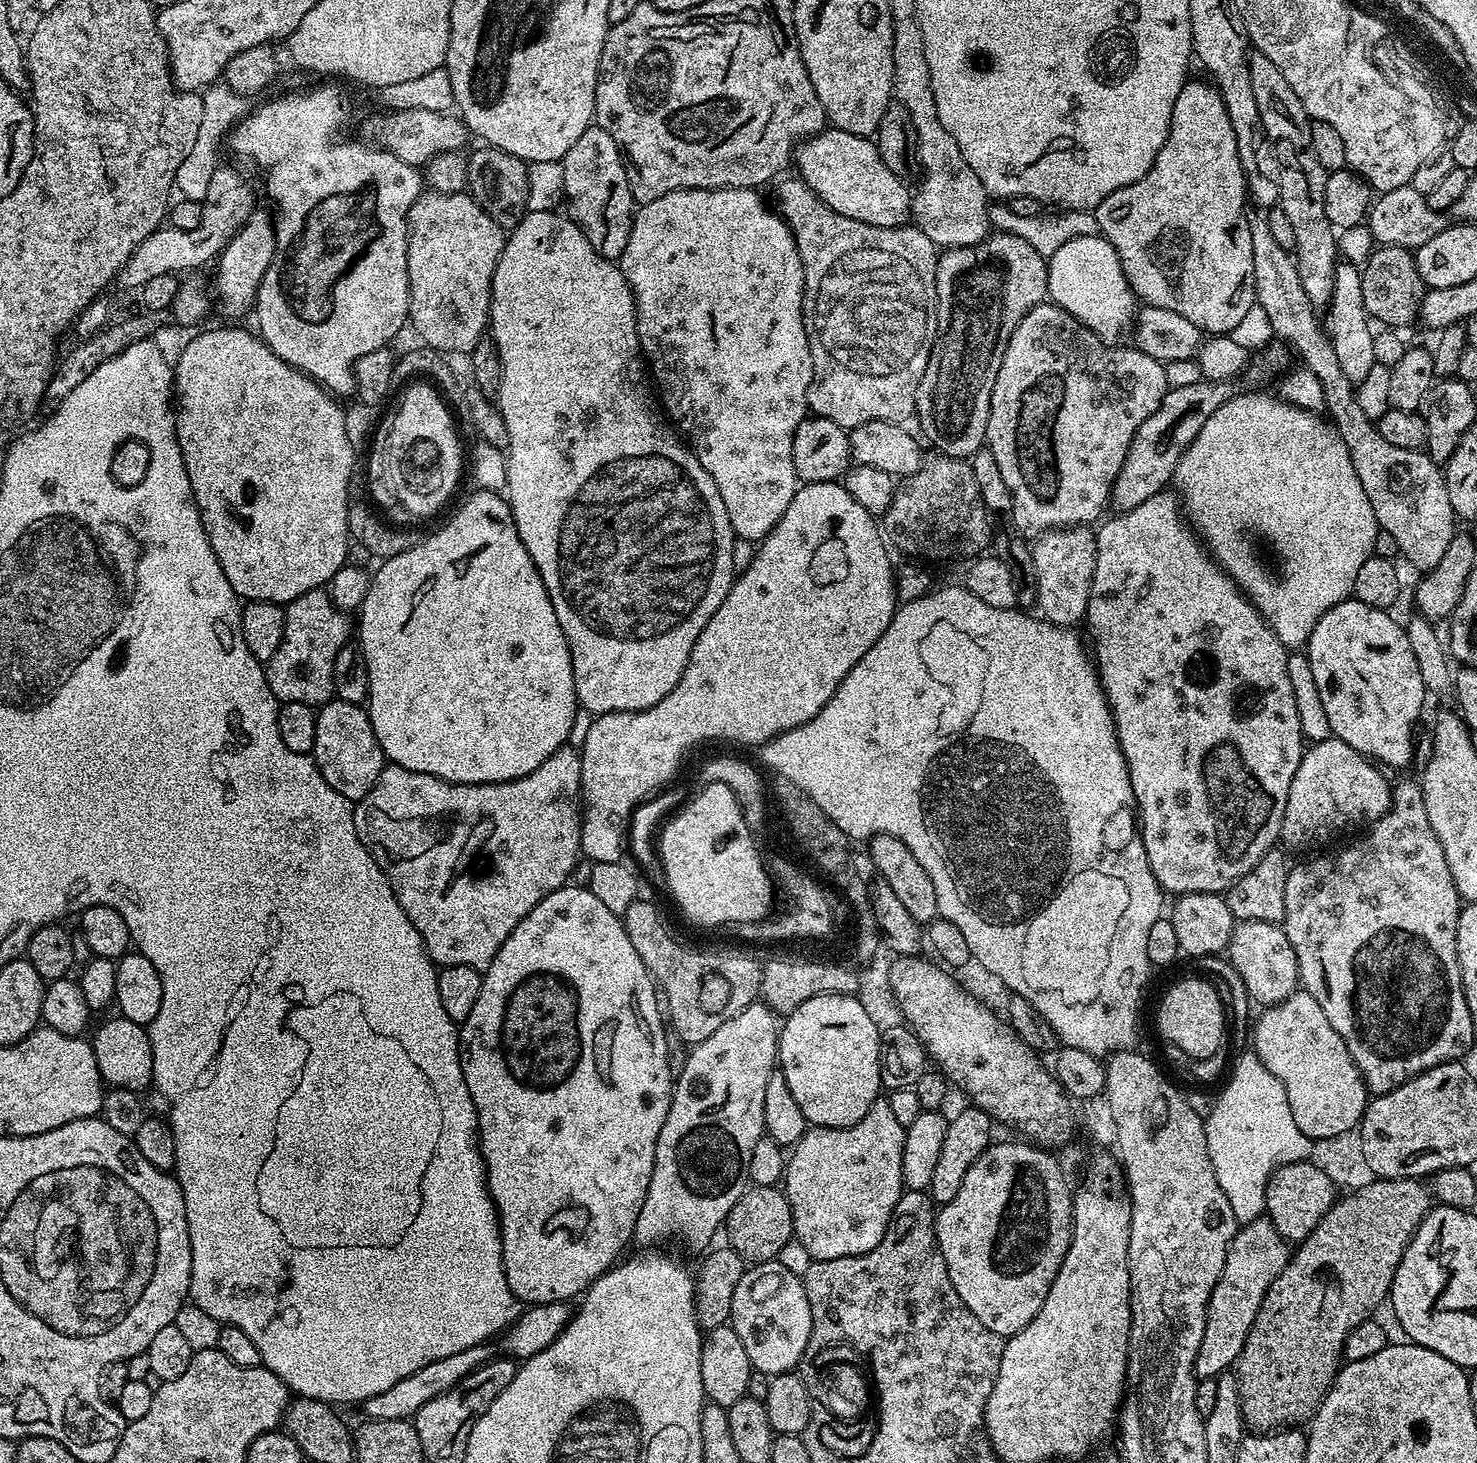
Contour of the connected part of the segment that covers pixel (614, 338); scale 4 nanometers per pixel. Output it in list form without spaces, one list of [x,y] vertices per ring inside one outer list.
[[[555,210],[528,212],[523,216],[515,228],[507,233],[492,279],[490,338],[496,343],[500,355],[498,407],[509,432],[506,499],[518,526],[518,538],[522,538],[522,546],[526,546],[550,594],[554,614],[558,614],[558,626],[562,626],[562,634],[566,634],[574,670],[577,705],[591,714],[641,712],[662,702],[662,698],[666,698],[666,694],[678,686],[686,670],[690,650],[694,650],[694,642],[698,642],[698,634],[702,634],[714,610],[722,606],[726,594],[732,588],[734,533],[726,514],[726,506],[722,502],[722,494],[718,494],[718,486],[714,486],[714,478],[706,474],[695,454],[685,447],[681,437],[669,427],[665,417],[658,411],[658,400],[653,385],[646,379],[646,364],[642,359],[640,339],[636,333],[636,303],[623,270],[619,263],[602,258],[599,250],[590,246],[580,227],[567,215],[559,214]]]

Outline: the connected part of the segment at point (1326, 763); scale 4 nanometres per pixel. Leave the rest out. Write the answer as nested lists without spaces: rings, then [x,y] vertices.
[[[1335,738],[1327,739],[1318,741],[1313,748],[1311,745],[1298,762],[1298,770],[1294,770],[1294,778],[1290,782],[1290,794],[1286,800],[1286,814],[1282,818],[1280,831],[1280,840],[1289,849],[1308,848],[1311,844],[1342,831],[1343,828],[1354,827],[1355,824],[1371,825],[1382,819],[1392,807],[1392,784],[1379,772],[1381,769],[1369,757],[1346,746],[1346,742]]]

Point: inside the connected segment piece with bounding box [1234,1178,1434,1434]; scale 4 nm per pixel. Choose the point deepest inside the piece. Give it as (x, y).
(1343, 1270)

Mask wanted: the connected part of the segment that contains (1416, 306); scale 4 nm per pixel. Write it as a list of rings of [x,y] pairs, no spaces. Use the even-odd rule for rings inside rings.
[[[1376,246],[1369,251],[1361,271],[1362,297],[1365,310],[1373,321],[1381,320],[1392,328],[1400,328],[1417,319],[1426,286],[1418,274],[1415,255],[1398,246]]]

